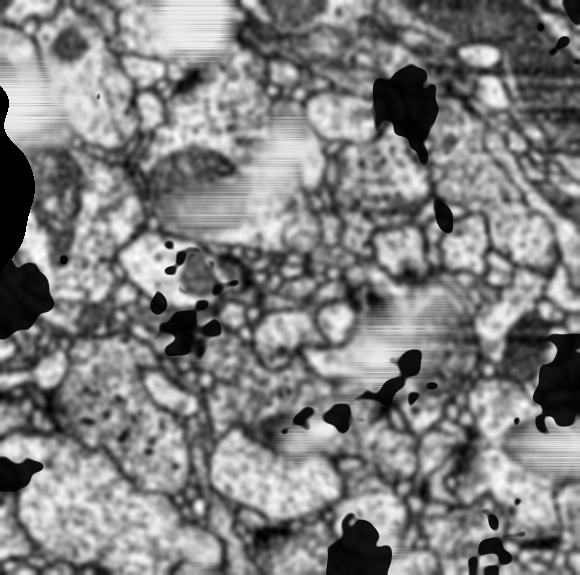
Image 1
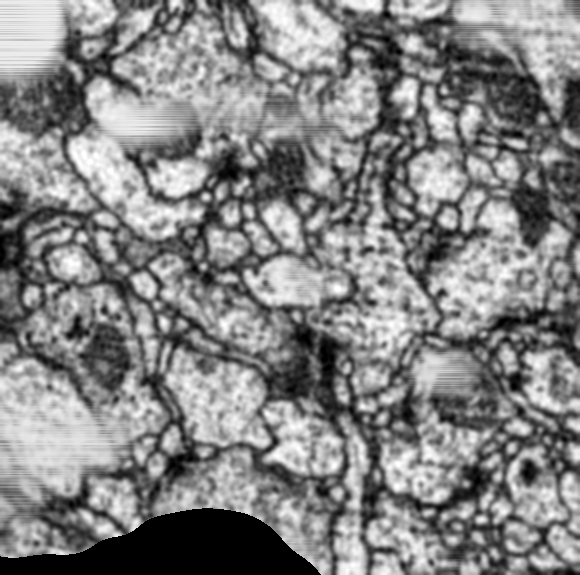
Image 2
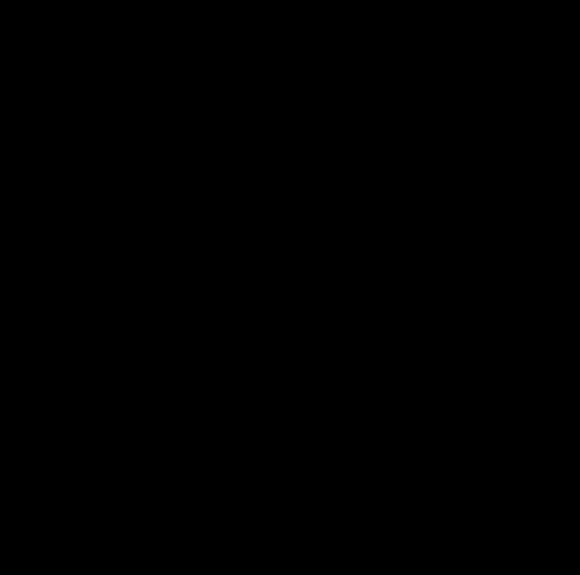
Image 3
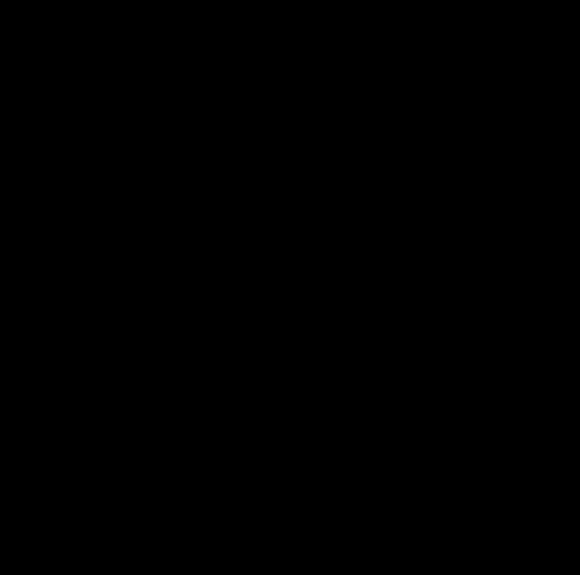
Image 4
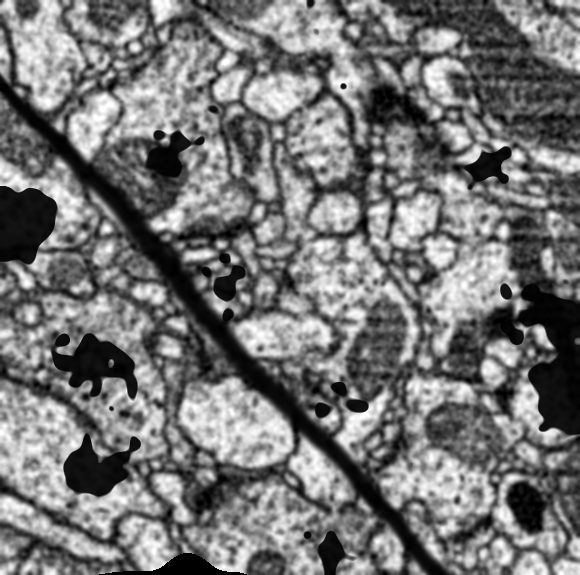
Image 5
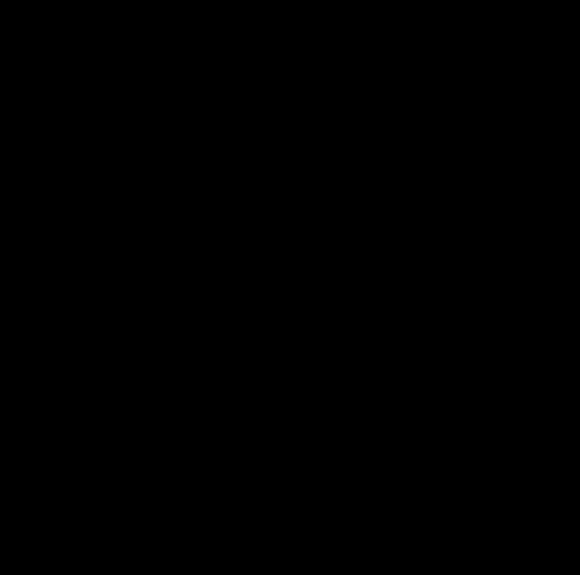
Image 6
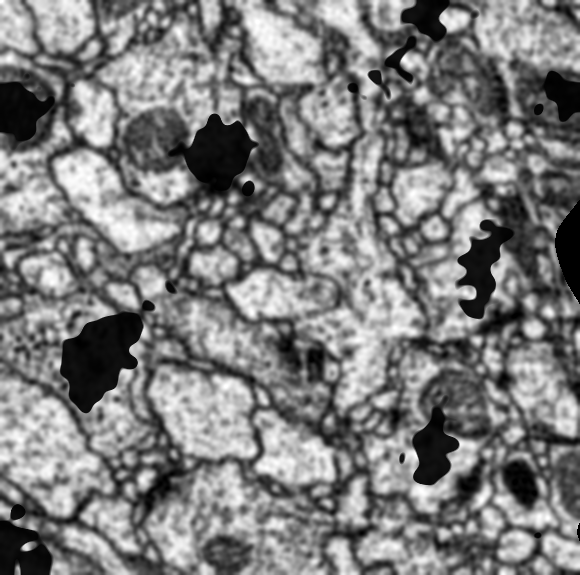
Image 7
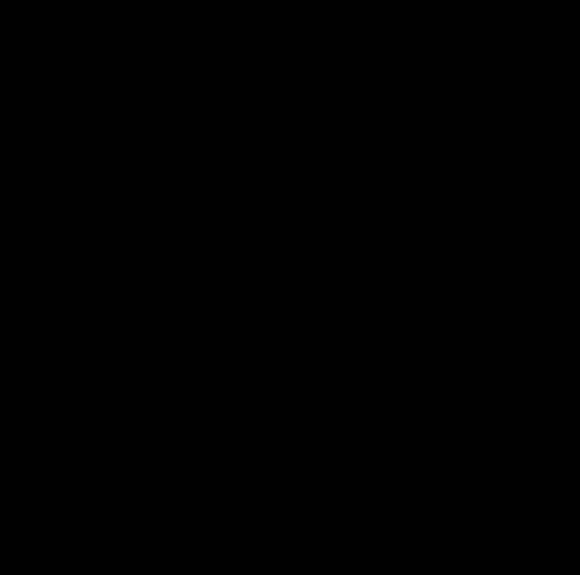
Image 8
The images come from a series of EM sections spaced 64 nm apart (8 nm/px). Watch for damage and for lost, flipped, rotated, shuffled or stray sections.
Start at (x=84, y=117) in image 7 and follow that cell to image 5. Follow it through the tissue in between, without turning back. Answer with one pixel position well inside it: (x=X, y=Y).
(x=87, y=126)

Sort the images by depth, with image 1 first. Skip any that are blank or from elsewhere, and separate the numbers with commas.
1, 5, 7, 2

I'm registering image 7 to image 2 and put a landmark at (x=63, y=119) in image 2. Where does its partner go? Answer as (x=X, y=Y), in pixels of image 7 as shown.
(x=44, y=132)

